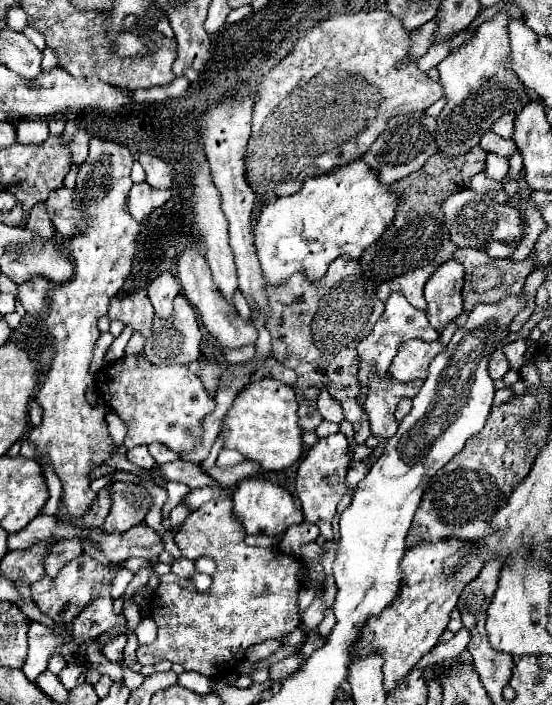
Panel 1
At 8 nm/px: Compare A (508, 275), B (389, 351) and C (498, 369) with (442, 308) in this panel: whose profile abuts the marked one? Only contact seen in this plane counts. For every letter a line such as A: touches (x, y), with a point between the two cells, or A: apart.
A: touches (462, 285)
B: touches (429, 321)
C: apart

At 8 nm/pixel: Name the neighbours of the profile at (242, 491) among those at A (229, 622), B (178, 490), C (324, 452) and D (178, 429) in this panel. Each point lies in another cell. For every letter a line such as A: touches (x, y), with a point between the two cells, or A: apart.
A: touches (235, 517)
B: apart
C: touches (299, 506)
D: apart

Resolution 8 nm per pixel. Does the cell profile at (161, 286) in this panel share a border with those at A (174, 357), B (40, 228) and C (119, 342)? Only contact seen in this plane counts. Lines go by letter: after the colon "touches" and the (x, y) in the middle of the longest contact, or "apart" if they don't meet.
A: touches (173, 310)
B: apart
C: apart

